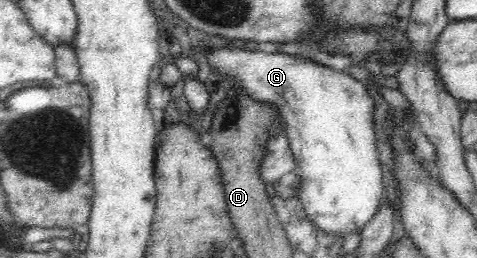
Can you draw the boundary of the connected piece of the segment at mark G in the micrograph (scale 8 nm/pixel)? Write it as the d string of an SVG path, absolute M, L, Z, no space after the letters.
M224 45L215 47L206 57L211 66L243 84L251 98L274 104L278 108L287 137L287 148L291 149L295 159L293 172L296 175L296 194L299 195L305 215L315 223L315 227L325 235L343 239L362 230L375 216L383 200L381 163L375 149L375 104L366 83L355 80L343 71L335 72L325 65L303 61L281 52L240 50Z

